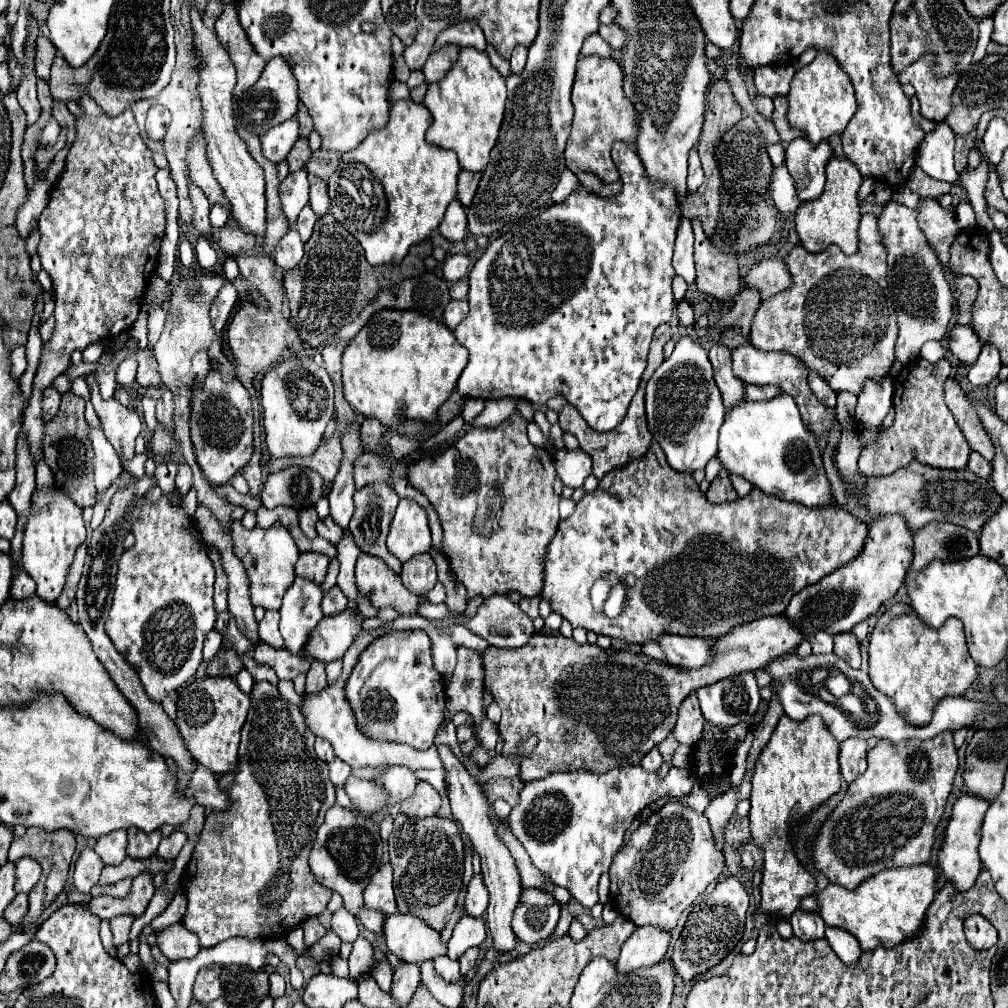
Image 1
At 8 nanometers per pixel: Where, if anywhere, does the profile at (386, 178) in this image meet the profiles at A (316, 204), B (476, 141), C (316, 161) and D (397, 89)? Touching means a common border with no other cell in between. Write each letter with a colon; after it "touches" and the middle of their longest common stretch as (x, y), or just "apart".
A: touches (328, 196)
B: touches (436, 145)
C: touches (335, 168)
D: touches (400, 99)

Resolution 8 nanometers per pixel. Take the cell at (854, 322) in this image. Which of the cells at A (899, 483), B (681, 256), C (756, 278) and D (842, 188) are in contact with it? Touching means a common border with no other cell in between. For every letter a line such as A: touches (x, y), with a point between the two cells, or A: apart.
A: touches (847, 391)
B: apart
C: touches (782, 289)
D: touches (836, 245)

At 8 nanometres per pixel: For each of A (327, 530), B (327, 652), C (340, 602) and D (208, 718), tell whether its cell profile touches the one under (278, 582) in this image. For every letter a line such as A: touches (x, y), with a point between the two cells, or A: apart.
A: apart
B: apart
C: apart
D: apart

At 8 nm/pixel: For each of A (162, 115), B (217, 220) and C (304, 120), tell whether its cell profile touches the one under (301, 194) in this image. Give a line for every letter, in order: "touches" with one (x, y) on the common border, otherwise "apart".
A: apart
B: apart
C: apart

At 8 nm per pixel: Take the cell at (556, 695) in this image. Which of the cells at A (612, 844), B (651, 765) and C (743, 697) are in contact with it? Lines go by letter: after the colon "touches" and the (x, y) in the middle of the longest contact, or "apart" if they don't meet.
A: touches (582, 769)
B: touches (647, 754)
C: touches (725, 677)

